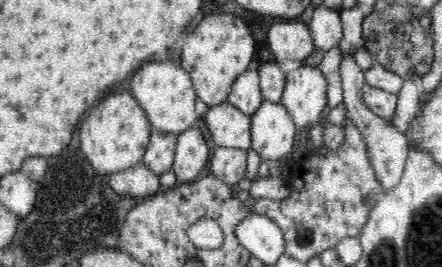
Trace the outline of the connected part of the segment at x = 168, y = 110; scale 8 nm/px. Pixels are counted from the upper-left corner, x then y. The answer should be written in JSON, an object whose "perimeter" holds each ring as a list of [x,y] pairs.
{"perimeter":[[[173,62],[148,64],[132,76],[128,92],[140,105],[152,130],[178,136],[196,126],[196,92],[188,73],[181,66],[176,66]]]}

